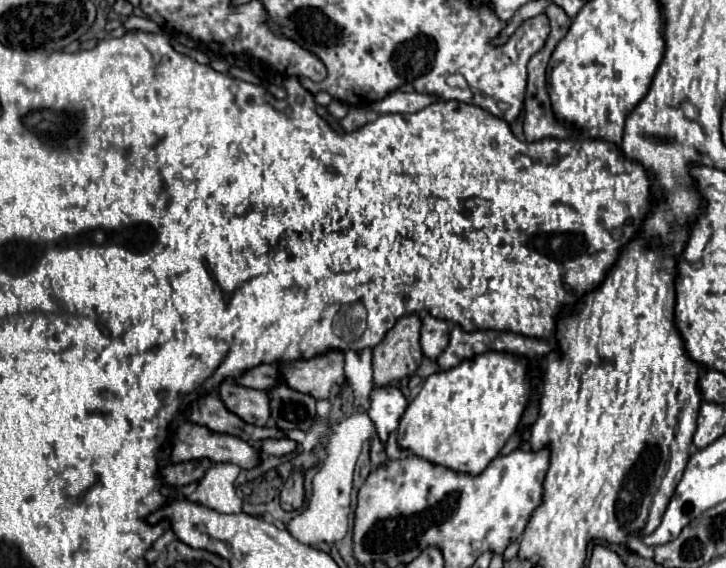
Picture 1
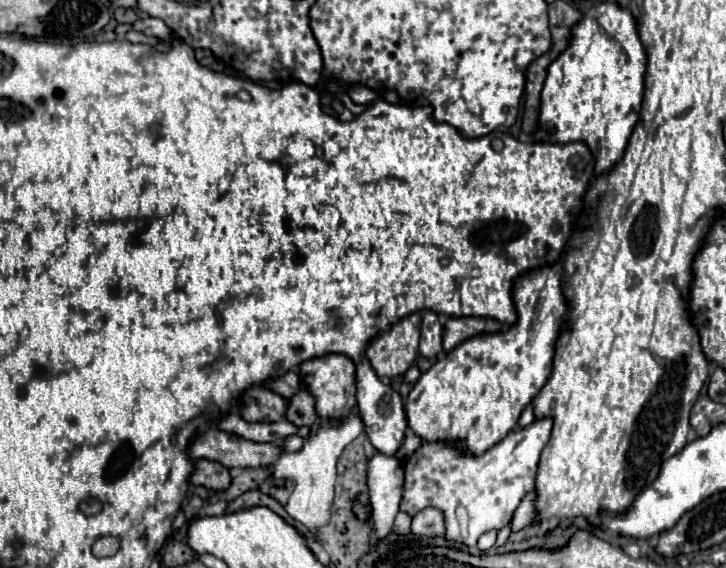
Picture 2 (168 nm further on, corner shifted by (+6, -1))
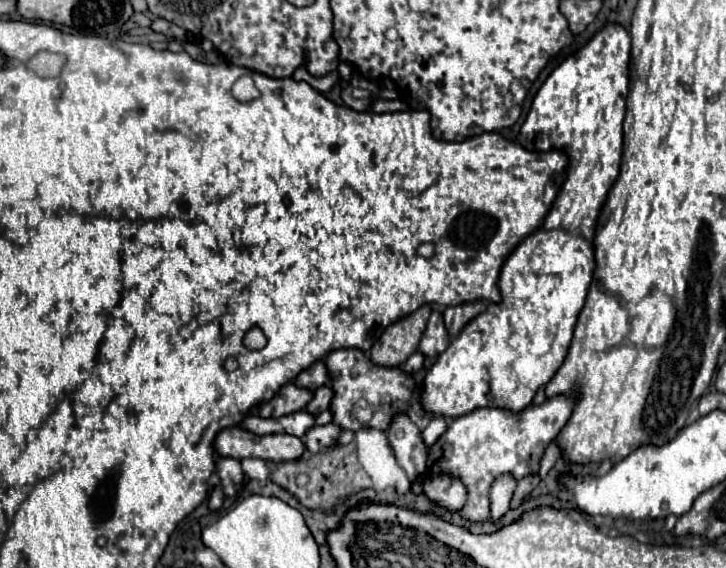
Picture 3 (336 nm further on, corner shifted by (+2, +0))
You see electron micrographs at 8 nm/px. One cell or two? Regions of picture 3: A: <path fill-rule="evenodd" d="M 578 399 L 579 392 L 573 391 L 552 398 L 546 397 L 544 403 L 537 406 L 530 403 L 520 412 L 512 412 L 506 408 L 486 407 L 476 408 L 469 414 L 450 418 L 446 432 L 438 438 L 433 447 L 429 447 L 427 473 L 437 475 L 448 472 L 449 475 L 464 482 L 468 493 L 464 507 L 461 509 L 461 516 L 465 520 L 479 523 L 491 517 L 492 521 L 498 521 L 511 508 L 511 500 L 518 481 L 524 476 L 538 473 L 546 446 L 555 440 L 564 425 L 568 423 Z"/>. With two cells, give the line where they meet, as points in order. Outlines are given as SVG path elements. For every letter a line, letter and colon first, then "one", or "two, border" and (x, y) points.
A: two, border (517, 481), (510, 473), (504, 472), (490, 484), (488, 498), (491, 516)

